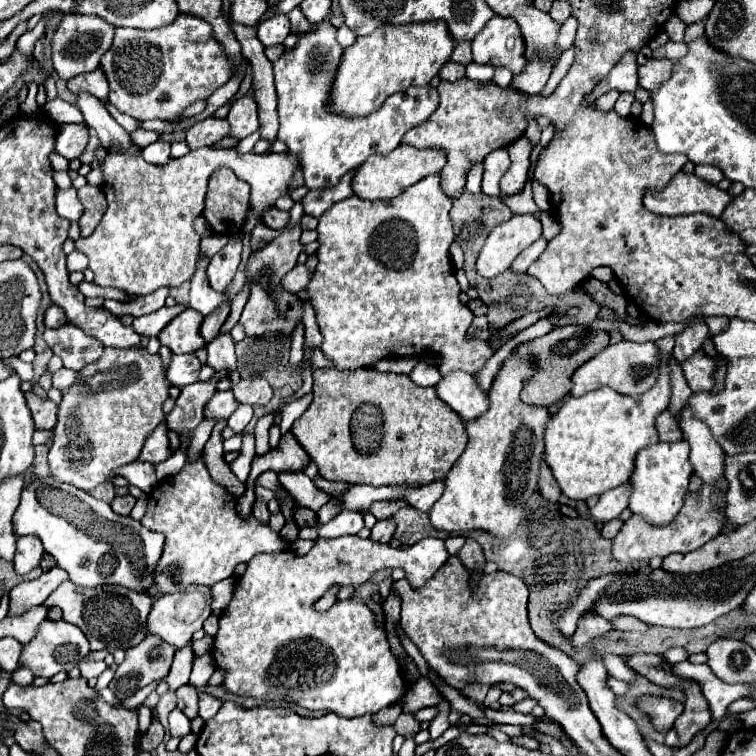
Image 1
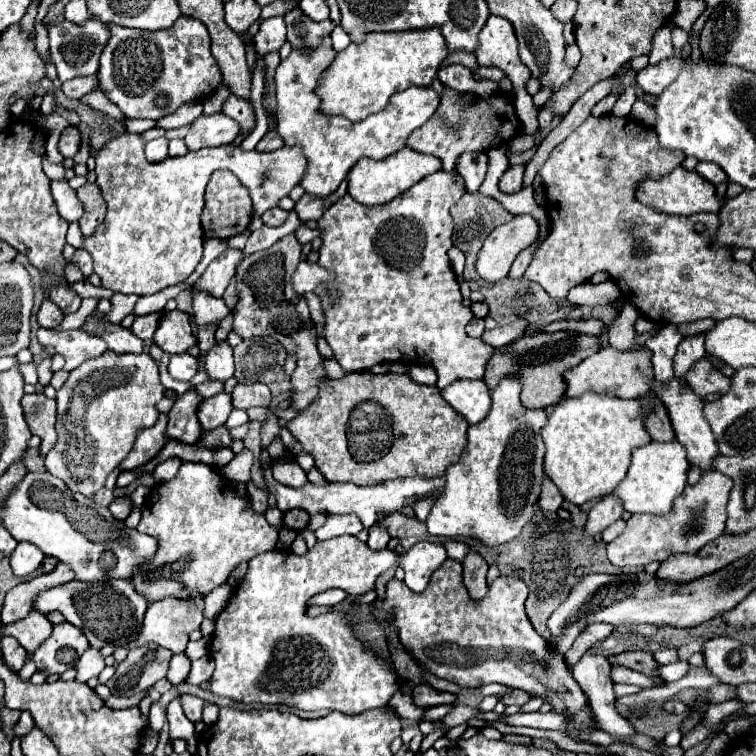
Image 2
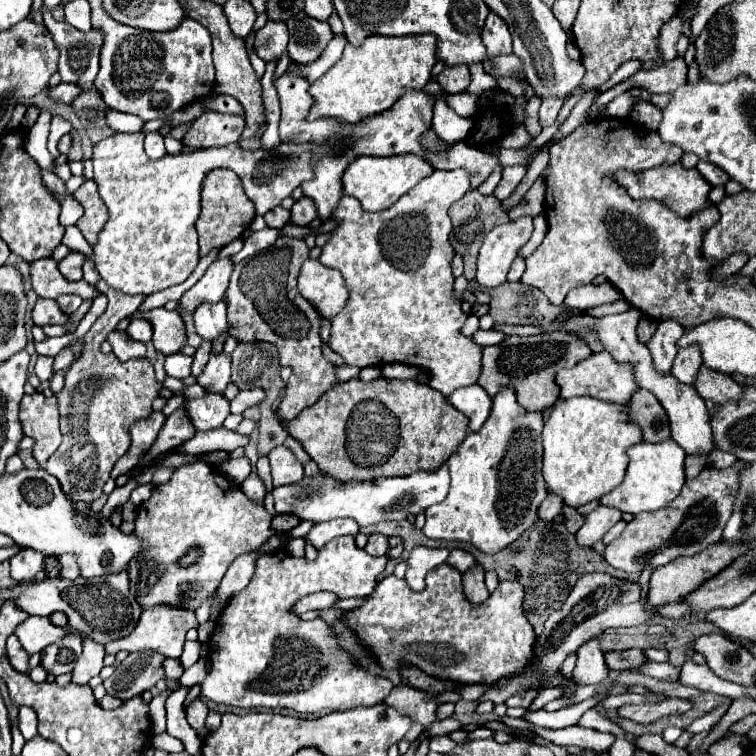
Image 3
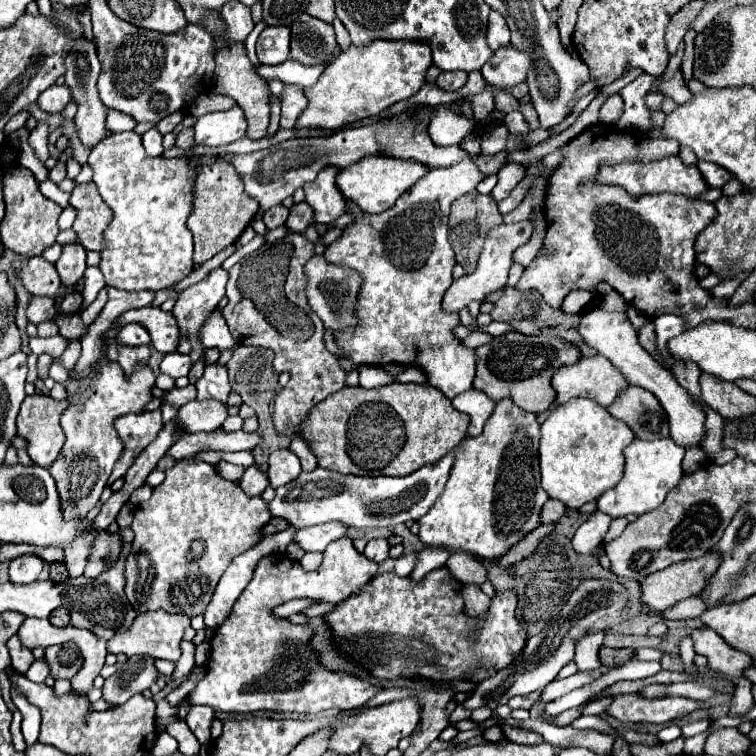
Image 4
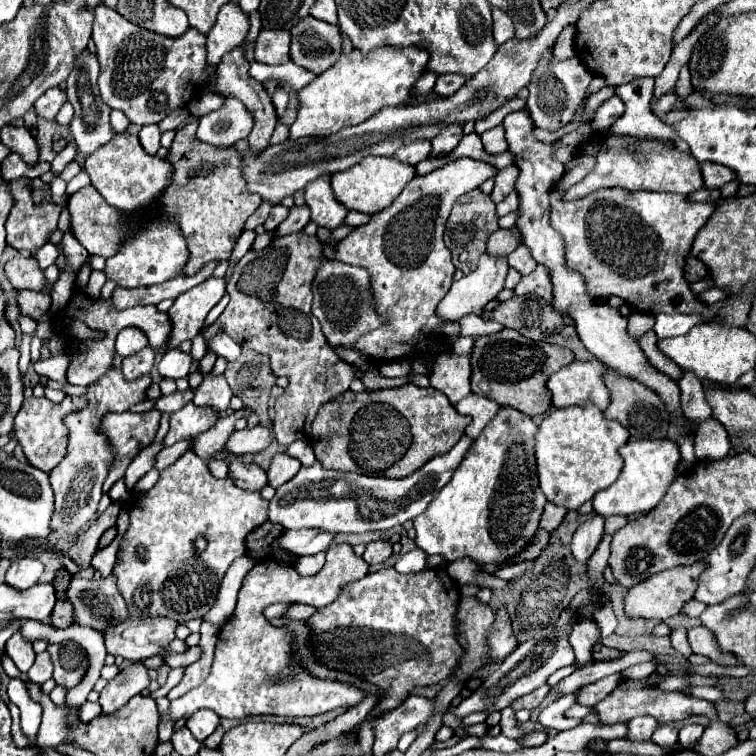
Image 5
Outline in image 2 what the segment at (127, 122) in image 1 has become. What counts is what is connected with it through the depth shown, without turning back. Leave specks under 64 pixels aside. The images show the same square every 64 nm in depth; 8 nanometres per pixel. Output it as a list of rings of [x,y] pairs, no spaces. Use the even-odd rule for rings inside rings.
[[[96,90],[86,96],[83,96],[80,99],[80,102],[84,105],[92,106],[92,108],[96,108],[96,110],[104,112],[106,115],[117,121],[121,122],[124,118],[124,114],[119,109],[115,109],[118,107],[112,104],[101,90]]]

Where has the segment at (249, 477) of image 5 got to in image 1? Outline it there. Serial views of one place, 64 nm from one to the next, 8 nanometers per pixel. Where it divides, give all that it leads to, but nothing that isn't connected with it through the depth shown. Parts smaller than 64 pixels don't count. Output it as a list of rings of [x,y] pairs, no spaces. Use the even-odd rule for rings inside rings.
[[[256,500],[252,514],[254,514],[254,518],[260,520],[262,524],[268,524],[268,520],[270,520],[270,516],[272,516],[270,510],[268,510],[268,506],[266,506],[266,502],[262,502],[262,500]]]

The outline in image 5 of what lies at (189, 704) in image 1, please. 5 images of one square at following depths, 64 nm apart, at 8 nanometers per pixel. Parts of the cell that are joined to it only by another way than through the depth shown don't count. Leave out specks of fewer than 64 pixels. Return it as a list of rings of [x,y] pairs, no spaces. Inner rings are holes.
[[[198,710],[198,712],[194,712],[188,718],[188,722],[186,722],[186,726],[190,728],[190,732],[194,734],[194,738],[198,742],[202,742],[204,738],[208,738],[218,724],[220,724],[218,714],[216,712],[210,712],[210,710]]]

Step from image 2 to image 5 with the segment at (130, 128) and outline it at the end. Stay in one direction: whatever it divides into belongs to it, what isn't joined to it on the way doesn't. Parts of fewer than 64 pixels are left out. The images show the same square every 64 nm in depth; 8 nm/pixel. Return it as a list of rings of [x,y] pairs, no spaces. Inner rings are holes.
[[[112,110],[110,112],[110,126],[112,126],[114,132],[126,132],[126,128],[130,126],[130,120],[128,120],[128,116],[124,112]]]

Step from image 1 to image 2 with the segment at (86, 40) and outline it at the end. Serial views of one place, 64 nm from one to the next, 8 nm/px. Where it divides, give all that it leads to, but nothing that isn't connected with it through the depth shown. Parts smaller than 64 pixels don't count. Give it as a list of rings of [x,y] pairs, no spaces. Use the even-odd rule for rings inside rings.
[[[90,18],[84,24],[74,24],[70,20],[64,20],[62,24],[48,26],[48,34],[50,34],[50,58],[62,82],[76,76],[90,76],[98,72],[98,58],[110,40],[108,24],[96,18]]]

